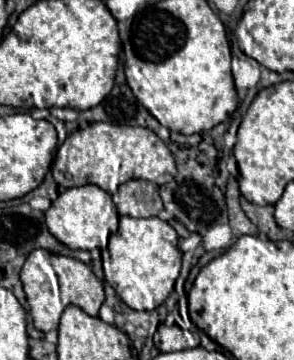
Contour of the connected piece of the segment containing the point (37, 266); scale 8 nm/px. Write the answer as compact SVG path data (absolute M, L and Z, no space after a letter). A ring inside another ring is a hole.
M43 248L35 249L27 256L23 270L21 270L21 282L23 282L25 294L27 294L27 302L31 306L31 316L33 316L35 328L41 332L55 330L59 326L59 318L61 318L63 310L69 304L83 308L89 316L97 316L97 312L105 300L103 284L95 278L95 274L91 272L91 268L87 264L83 264L77 258L51 254L49 250Z

